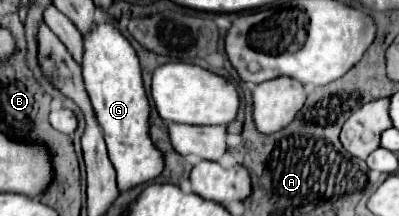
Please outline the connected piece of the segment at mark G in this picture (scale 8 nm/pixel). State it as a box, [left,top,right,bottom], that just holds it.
[82,24,164,190]

